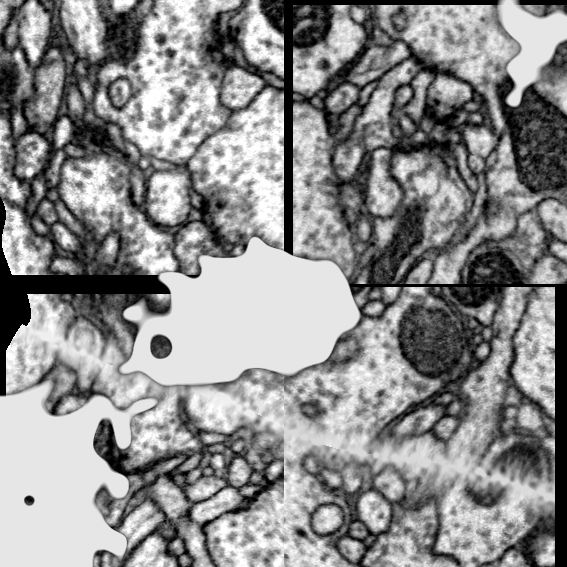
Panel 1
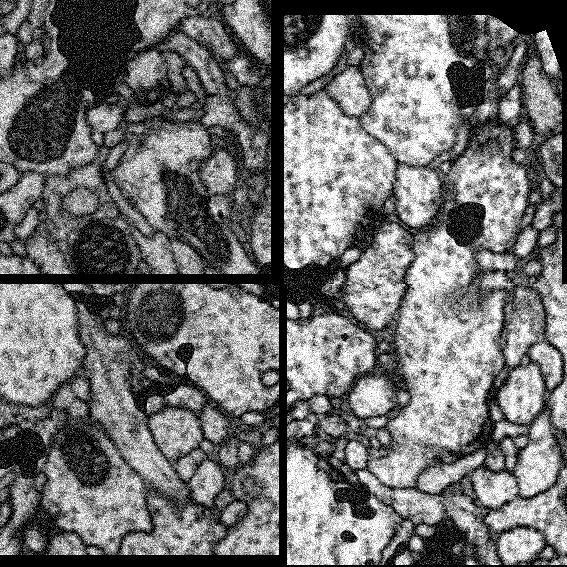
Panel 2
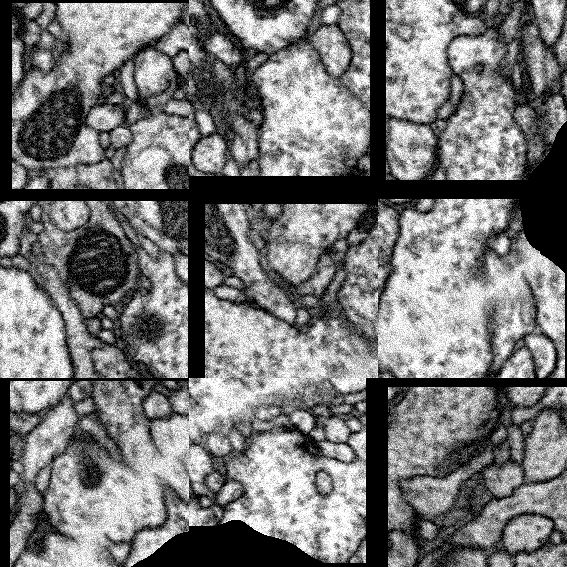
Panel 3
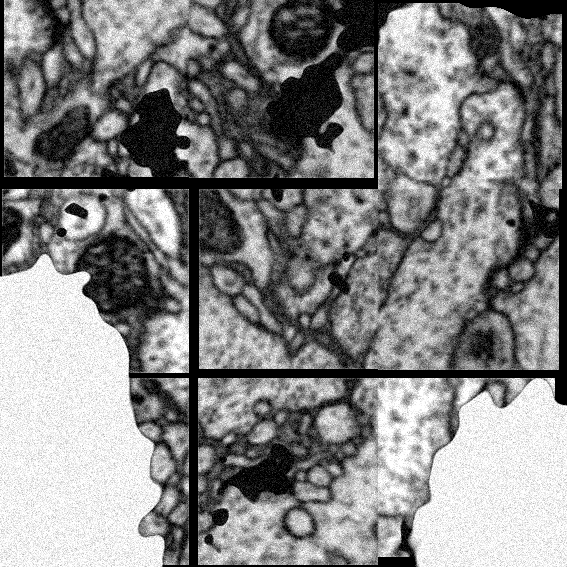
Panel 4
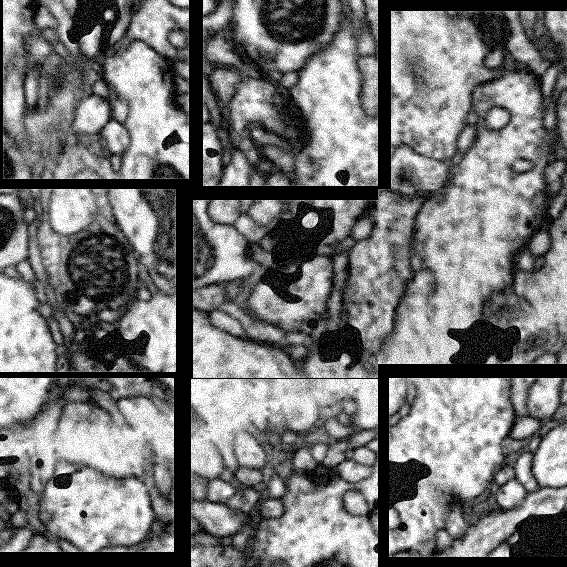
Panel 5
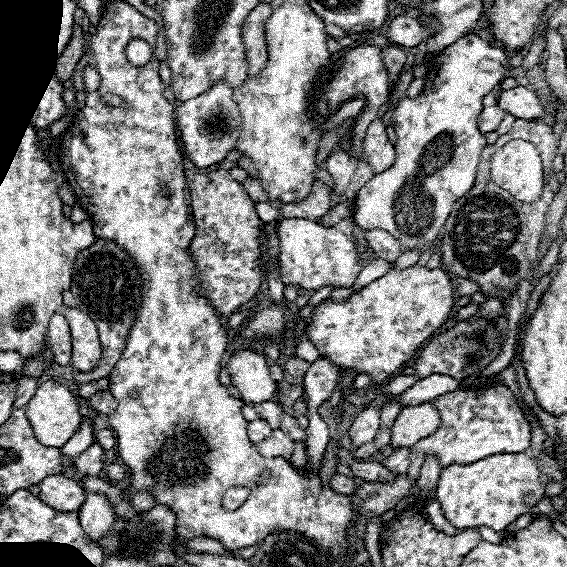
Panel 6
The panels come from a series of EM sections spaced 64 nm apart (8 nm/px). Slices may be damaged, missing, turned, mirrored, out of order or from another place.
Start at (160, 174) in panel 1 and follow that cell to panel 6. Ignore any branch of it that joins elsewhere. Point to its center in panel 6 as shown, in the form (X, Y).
(209, 126)

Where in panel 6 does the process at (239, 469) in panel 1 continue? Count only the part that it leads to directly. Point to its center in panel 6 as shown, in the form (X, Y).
(257, 431)

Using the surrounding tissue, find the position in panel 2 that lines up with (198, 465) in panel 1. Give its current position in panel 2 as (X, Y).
(394, 448)

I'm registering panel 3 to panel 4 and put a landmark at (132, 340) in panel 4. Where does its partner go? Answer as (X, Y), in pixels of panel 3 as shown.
(122, 324)

